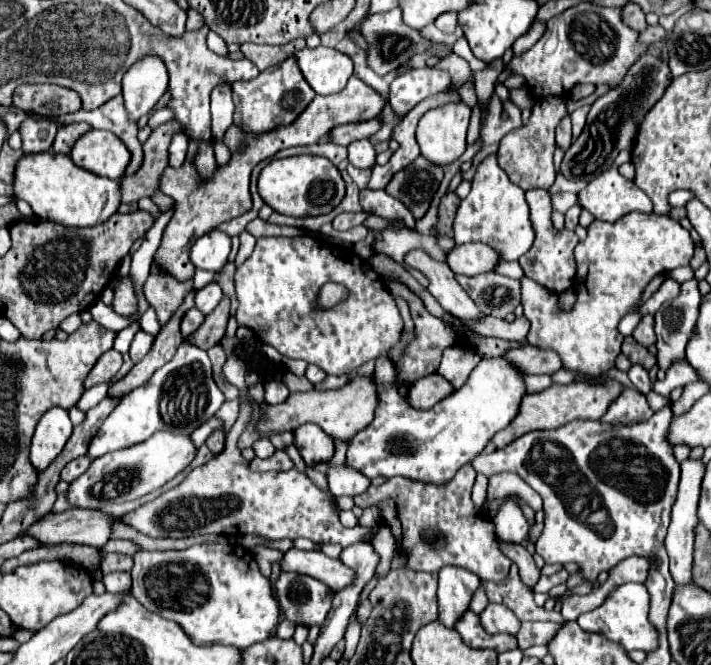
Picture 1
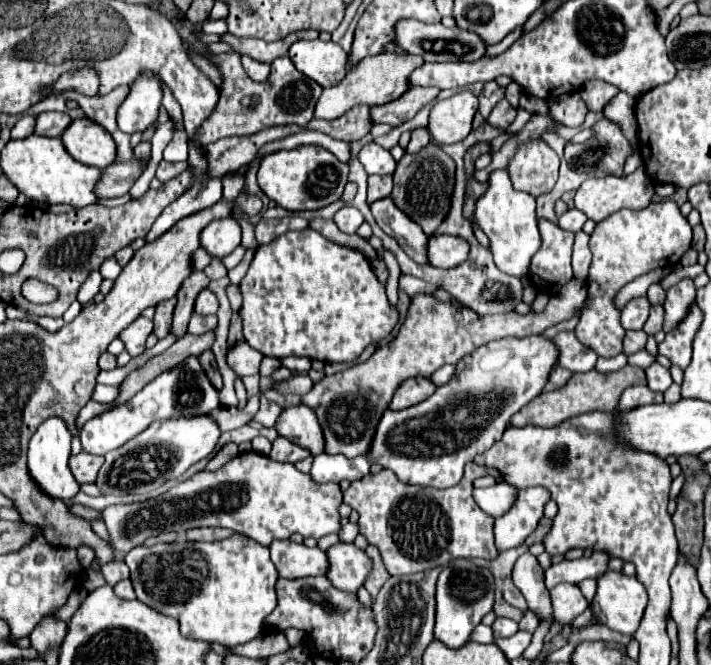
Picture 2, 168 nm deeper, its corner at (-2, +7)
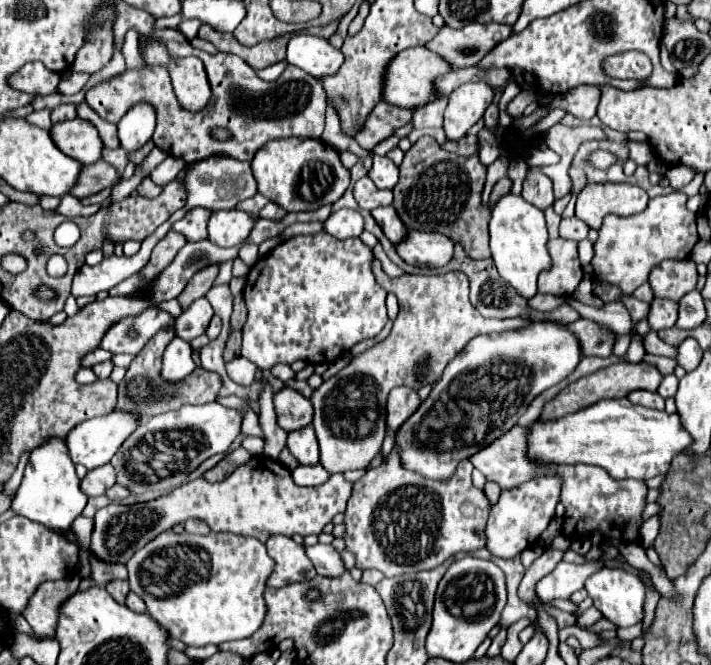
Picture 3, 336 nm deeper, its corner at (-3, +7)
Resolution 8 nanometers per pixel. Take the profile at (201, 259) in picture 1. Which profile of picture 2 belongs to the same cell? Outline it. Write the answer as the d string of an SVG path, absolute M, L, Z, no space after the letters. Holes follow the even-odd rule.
M228 216L228 218L220 218L220 220L210 222L200 234L200 244L214 258L228 256L240 244L238 220Z

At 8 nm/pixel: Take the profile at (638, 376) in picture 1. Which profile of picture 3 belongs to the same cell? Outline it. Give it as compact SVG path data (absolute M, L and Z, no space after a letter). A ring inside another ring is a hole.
M669 374L669 376L663 378L663 382L661 382L661 386L659 386L657 392L659 392L663 398L673 398L675 392L677 392L677 384L679 384L677 376L675 376L675 374Z

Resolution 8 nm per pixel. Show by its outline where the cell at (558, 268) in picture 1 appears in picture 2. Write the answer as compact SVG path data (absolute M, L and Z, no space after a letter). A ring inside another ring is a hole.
M546 218L538 220L538 228L542 236L542 246L530 262L530 280L540 292L552 296L572 278L570 256L574 232L566 232Z

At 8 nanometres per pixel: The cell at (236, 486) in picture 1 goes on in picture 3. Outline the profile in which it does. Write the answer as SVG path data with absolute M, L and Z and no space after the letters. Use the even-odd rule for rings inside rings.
M253 456L223 482L209 484L205 478L197 478L171 490L165 496L159 496L157 500L133 506L115 502L101 508L95 514L91 554L109 564L127 564L133 552L143 548L161 532L171 530L175 524L189 518L205 520L213 532L251 536L259 542L267 542L267 538L273 534L321 534L323 526L329 524L335 514L345 512L351 492L353 482L347 482L343 474L331 474L329 480L321 486L299 488L297 484L293 484L291 474L285 472L283 464L267 456Z

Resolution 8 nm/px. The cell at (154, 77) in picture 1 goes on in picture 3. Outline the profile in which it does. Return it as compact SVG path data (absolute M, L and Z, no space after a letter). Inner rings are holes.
M137 104L127 112L127 116L123 116L117 128L119 128L121 146L127 152L135 152L153 136L155 110L149 104Z

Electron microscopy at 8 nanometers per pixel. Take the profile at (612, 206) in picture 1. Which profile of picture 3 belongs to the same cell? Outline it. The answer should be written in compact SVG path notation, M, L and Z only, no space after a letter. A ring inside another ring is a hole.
M587 184L577 196L575 216L589 228L599 230L607 214L631 216L647 208L649 196L643 188L631 184Z

